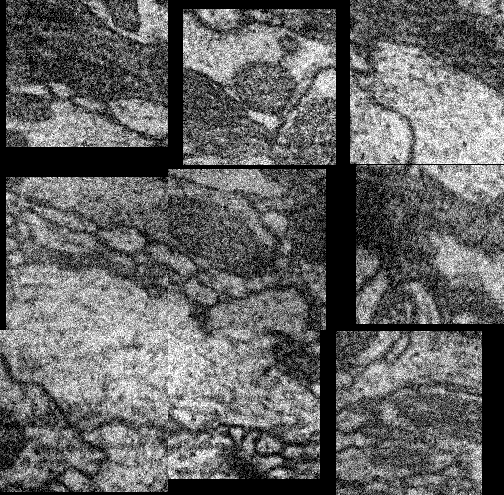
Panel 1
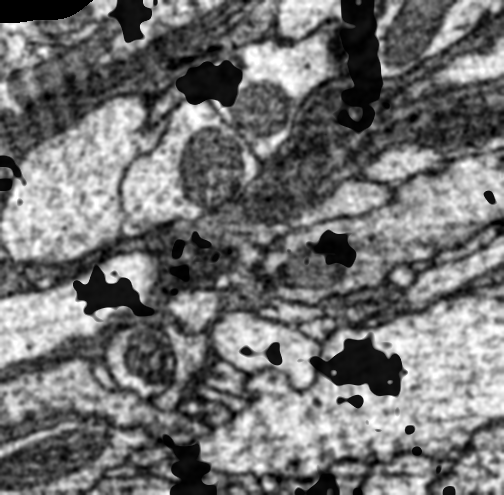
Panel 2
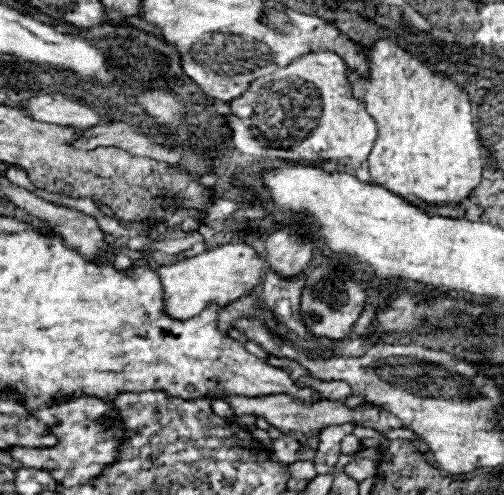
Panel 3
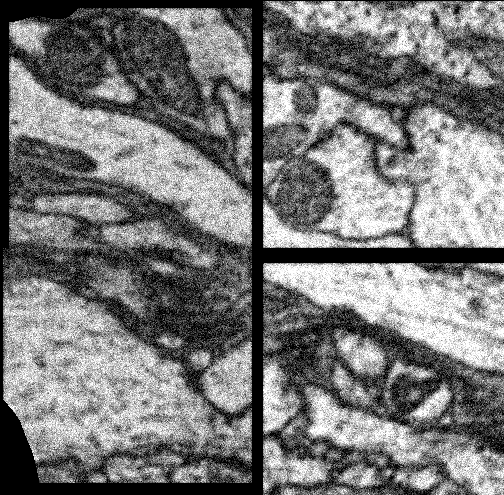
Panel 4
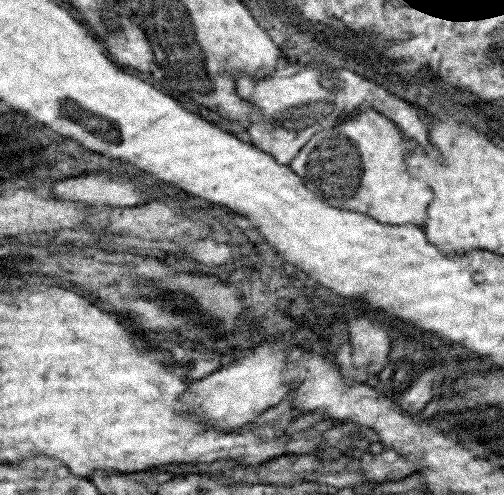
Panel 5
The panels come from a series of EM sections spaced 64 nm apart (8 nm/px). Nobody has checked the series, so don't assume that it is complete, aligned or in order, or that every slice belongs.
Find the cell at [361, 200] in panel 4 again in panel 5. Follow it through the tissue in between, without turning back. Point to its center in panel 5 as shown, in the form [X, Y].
[361, 165]

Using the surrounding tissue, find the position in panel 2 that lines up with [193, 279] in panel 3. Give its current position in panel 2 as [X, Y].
[292, 351]

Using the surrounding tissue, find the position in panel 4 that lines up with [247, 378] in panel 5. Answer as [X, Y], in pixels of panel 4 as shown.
[237, 372]

